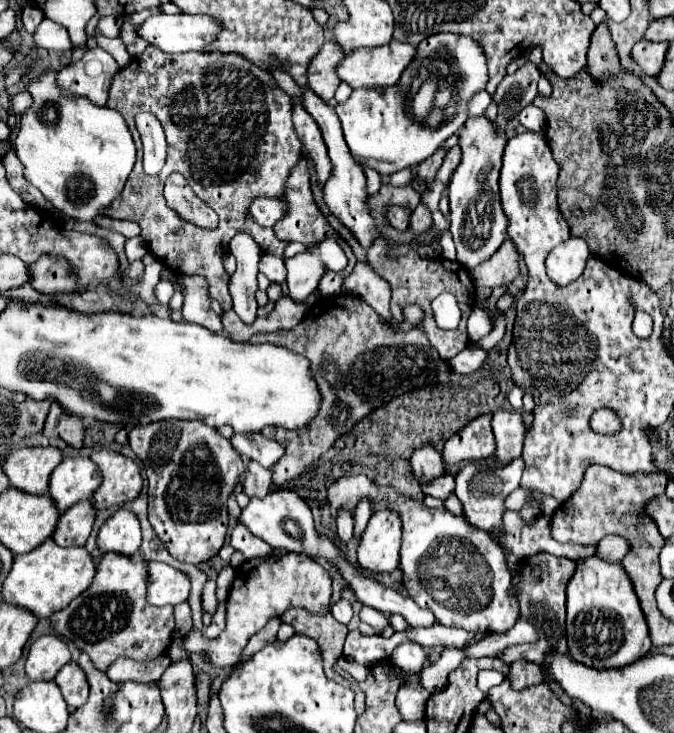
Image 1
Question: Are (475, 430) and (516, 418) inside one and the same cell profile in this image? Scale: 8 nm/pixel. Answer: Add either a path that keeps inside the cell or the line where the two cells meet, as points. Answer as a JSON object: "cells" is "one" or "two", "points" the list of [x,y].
{"cells":"two","points":[[492,414],[491,426],[496,442],[495,457]]}

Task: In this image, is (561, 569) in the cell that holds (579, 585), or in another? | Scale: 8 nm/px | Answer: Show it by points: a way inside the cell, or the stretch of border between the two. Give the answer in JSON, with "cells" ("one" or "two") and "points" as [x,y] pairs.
{"cells":"two","points":[[567,652],[565,632],[565,618],[567,615],[566,589],[570,582],[570,577],[574,574],[575,563]]}

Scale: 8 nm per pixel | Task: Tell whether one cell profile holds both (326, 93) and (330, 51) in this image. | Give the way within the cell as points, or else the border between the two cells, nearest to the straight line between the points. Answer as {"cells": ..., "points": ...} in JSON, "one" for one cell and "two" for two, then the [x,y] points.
{"cells":"one","points":[[325,72]]}

